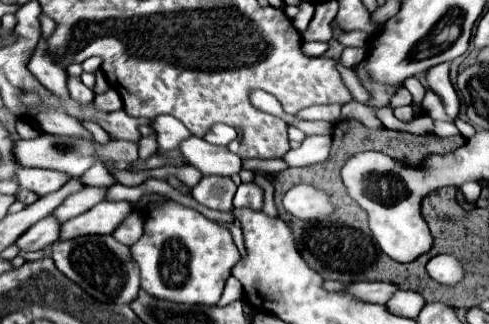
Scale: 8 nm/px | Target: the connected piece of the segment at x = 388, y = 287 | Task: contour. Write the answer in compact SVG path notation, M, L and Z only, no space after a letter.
M355 282L345 288L345 292L355 294L357 300L375 302L375 304L385 304L395 290L397 286L391 282Z

